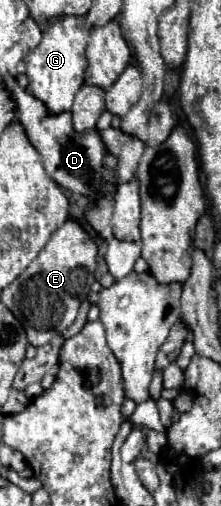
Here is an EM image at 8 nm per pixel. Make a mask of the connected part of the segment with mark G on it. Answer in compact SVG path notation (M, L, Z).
M63 16L43 32L43 40L29 56L29 94L39 98L53 114L71 110L73 96L83 86L87 70L85 44L83 18Z

